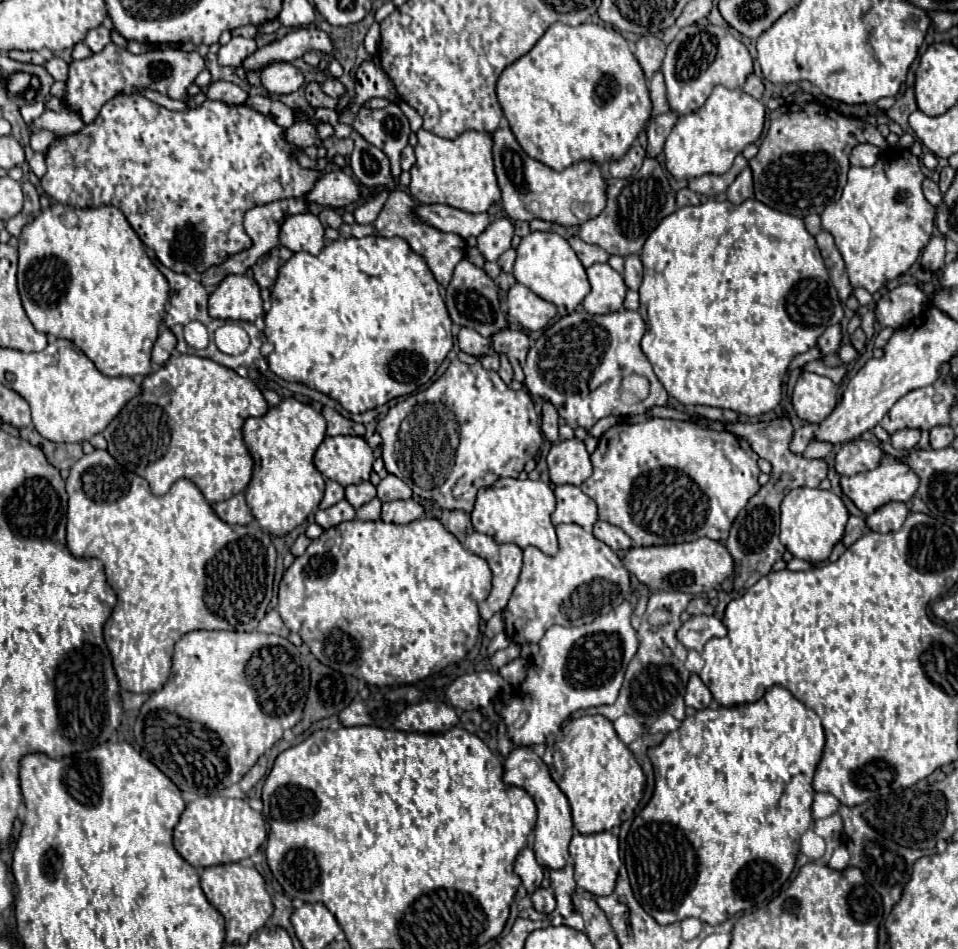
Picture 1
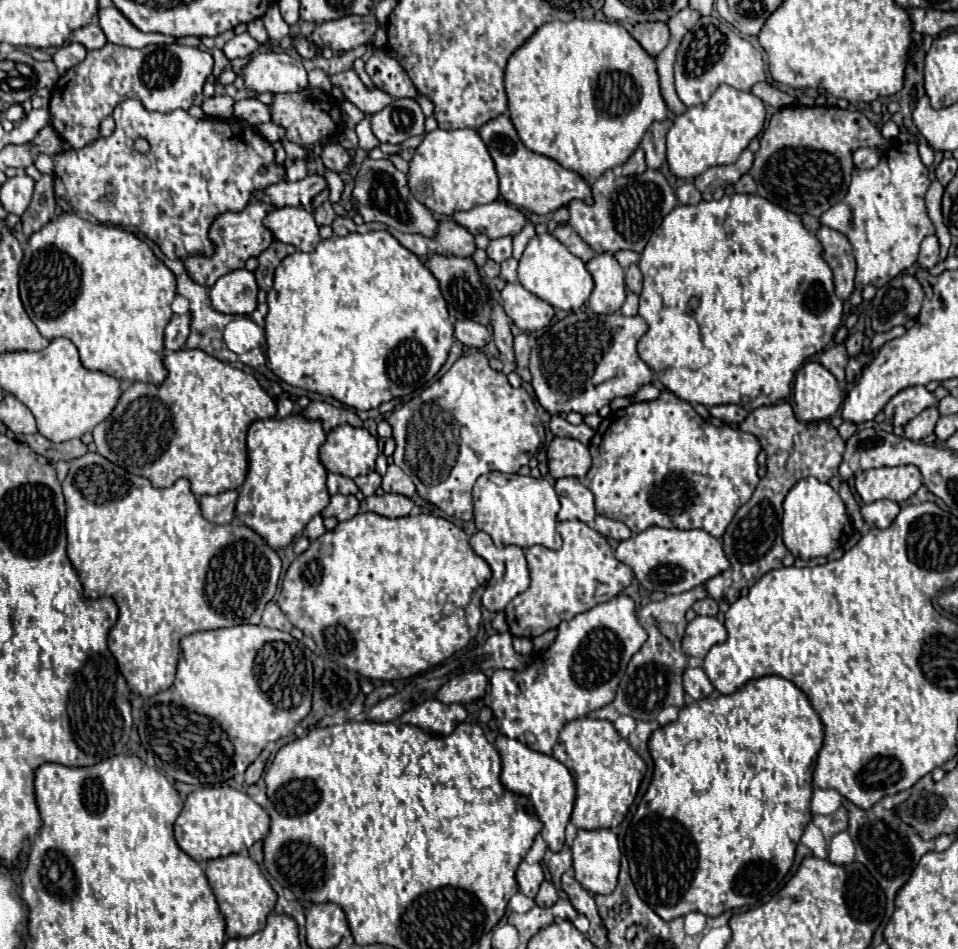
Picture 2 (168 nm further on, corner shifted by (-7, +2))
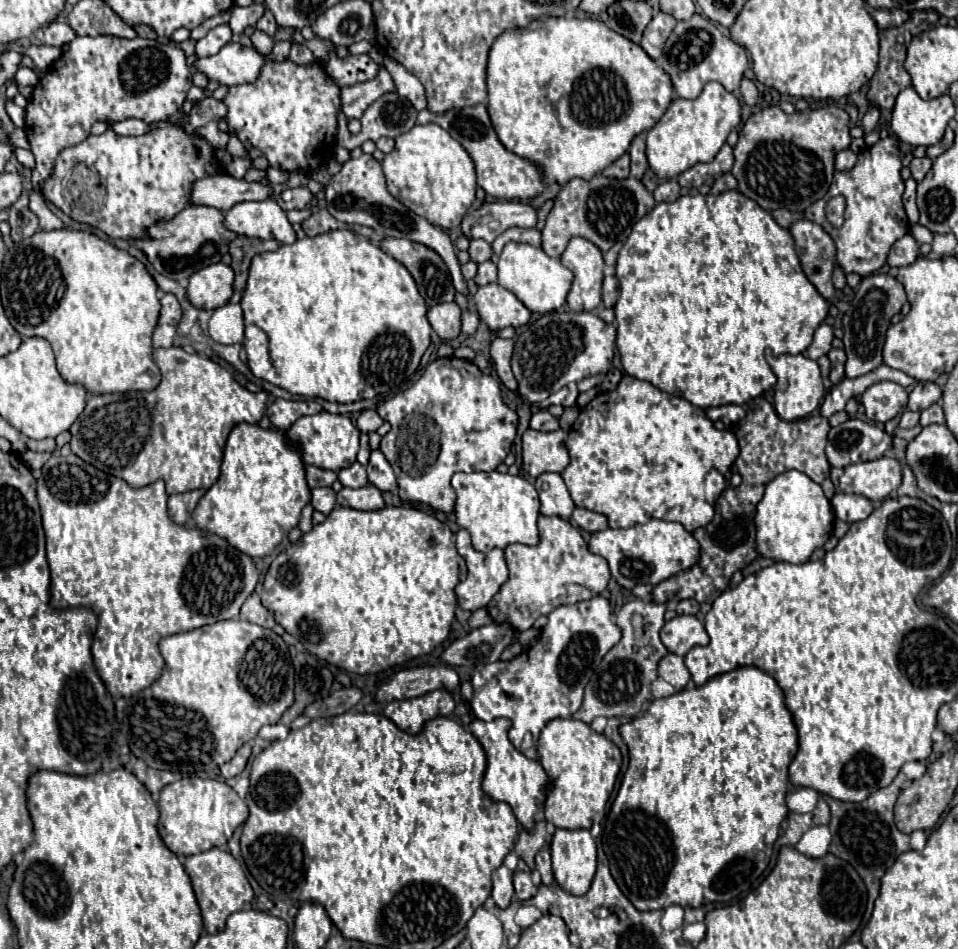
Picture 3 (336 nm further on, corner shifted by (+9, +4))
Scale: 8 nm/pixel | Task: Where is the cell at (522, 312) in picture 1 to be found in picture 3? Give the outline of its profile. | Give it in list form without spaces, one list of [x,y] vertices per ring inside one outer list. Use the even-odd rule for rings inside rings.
[[[486,284],[474,294],[474,306],[480,314],[480,320],[492,332],[498,332],[506,326],[524,326],[530,320],[530,310],[508,290],[498,284]]]

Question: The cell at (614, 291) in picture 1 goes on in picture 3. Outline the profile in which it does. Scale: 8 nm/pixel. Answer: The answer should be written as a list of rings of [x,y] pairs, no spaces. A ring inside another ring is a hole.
[[[572,238],[566,244],[560,262],[574,272],[574,284],[568,294],[568,306],[574,312],[590,312],[602,304],[602,252],[586,238]]]

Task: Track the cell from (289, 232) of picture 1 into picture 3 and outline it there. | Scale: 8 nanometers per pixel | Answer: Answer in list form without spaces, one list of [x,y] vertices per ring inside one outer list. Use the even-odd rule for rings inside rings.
[[[272,198],[234,204],[224,214],[224,224],[228,230],[242,236],[254,236],[262,240],[274,238],[282,244],[292,244],[296,240],[294,228],[288,222],[286,212]]]

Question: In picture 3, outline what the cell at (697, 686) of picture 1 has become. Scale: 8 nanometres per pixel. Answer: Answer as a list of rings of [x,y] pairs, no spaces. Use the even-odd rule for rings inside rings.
[[[666,654],[658,662],[658,676],[664,678],[666,682],[670,682],[676,690],[684,690],[684,686],[690,680],[690,672],[684,664],[684,658],[676,656],[676,654]]]

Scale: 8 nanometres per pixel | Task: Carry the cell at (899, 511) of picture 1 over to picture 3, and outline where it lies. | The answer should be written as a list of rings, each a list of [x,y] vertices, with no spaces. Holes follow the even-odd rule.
[[[844,492],[834,494],[834,498],[830,500],[830,504],[832,504],[832,508],[834,508],[834,514],[836,514],[840,520],[848,522],[848,524],[868,518],[870,512],[874,510],[868,498],[858,496],[858,494],[844,494]]]

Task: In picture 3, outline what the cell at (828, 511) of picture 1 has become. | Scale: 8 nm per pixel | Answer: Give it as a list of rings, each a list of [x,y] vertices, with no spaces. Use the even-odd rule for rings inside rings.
[[[788,470],[766,484],[764,496],[756,506],[754,524],[756,550],[760,556],[776,562],[804,564],[810,560],[812,552],[816,548],[822,548],[824,542],[832,536],[834,510],[820,484],[816,484],[804,472]]]

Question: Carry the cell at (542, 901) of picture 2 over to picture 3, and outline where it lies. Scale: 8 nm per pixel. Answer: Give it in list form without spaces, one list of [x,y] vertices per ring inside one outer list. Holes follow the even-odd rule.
[[[520,870],[514,872],[514,892],[516,892],[516,898],[522,902],[530,900],[536,894],[536,886],[532,884],[528,872],[520,872]]]

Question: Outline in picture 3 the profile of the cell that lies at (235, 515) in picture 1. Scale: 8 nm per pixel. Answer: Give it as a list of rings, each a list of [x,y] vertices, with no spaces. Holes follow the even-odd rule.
[[[200,488],[200,490],[190,490],[190,492],[184,492],[184,494],[172,494],[168,498],[168,514],[170,514],[170,518],[178,526],[186,526],[190,522],[194,506],[198,504],[198,500],[202,498],[204,492],[206,490]]]

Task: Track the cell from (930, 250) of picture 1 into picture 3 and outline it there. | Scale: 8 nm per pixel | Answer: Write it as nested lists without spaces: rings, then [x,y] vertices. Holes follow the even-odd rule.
[[[906,234],[900,240],[896,240],[896,244],[892,244],[888,252],[888,264],[896,268],[910,266],[916,262],[916,258],[918,258],[918,242],[912,238],[912,234]]]

